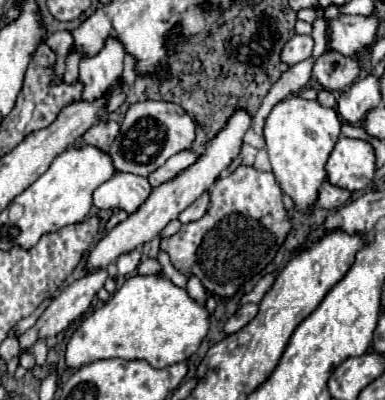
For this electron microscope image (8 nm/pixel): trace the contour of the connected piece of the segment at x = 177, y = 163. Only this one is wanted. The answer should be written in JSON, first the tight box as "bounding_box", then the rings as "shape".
{"bounding_box":[149,150,199,188],"shape":[[[185,150],[185,152],[179,152],[177,156],[171,156],[167,162],[165,162],[165,168],[159,168],[157,172],[153,172],[153,176],[149,176],[149,184],[153,188],[177,178],[183,170],[187,170],[189,166],[193,166],[197,162],[199,154],[191,152],[191,150]]]}

